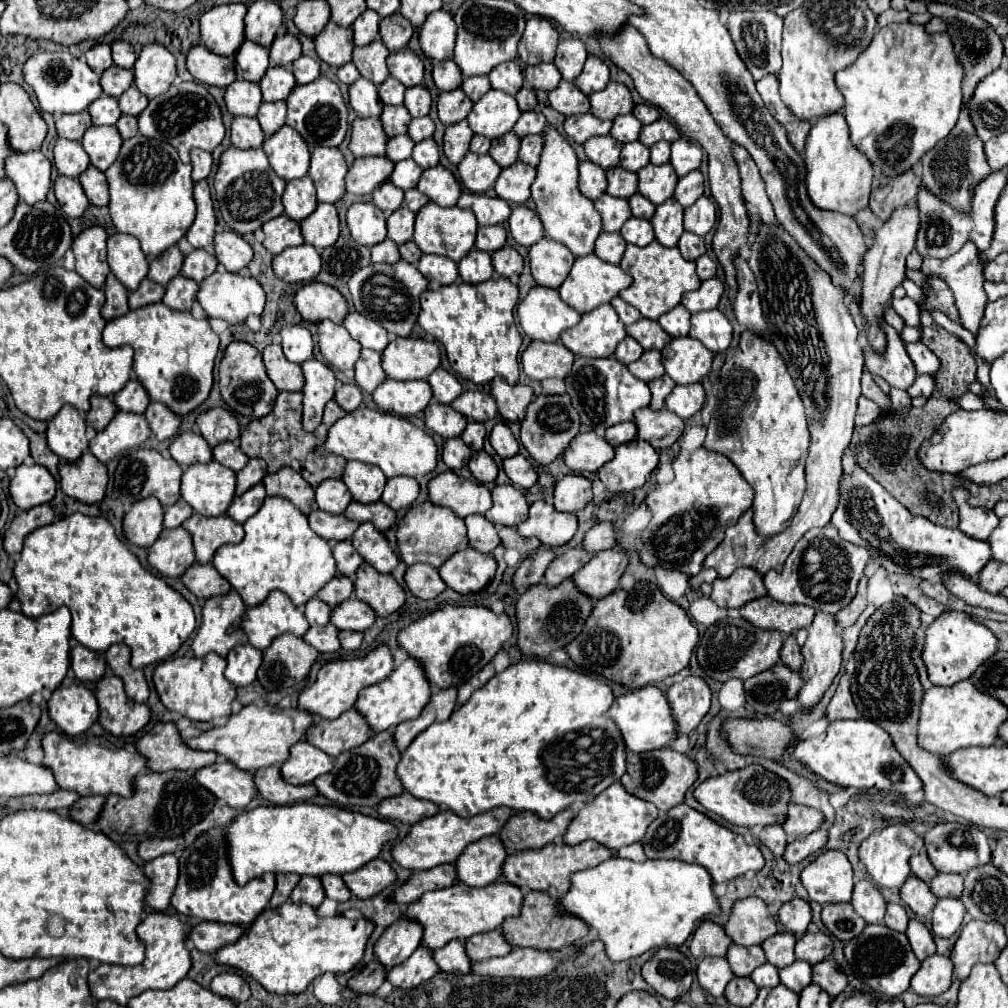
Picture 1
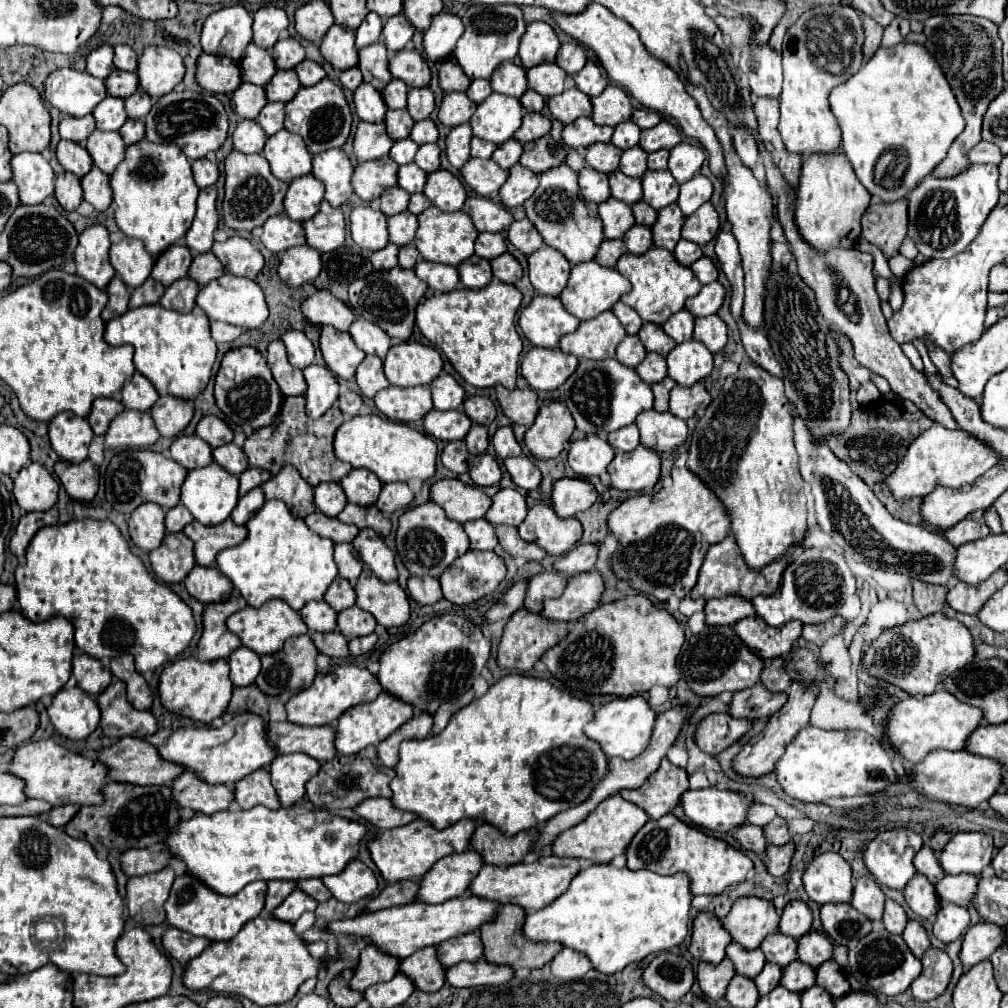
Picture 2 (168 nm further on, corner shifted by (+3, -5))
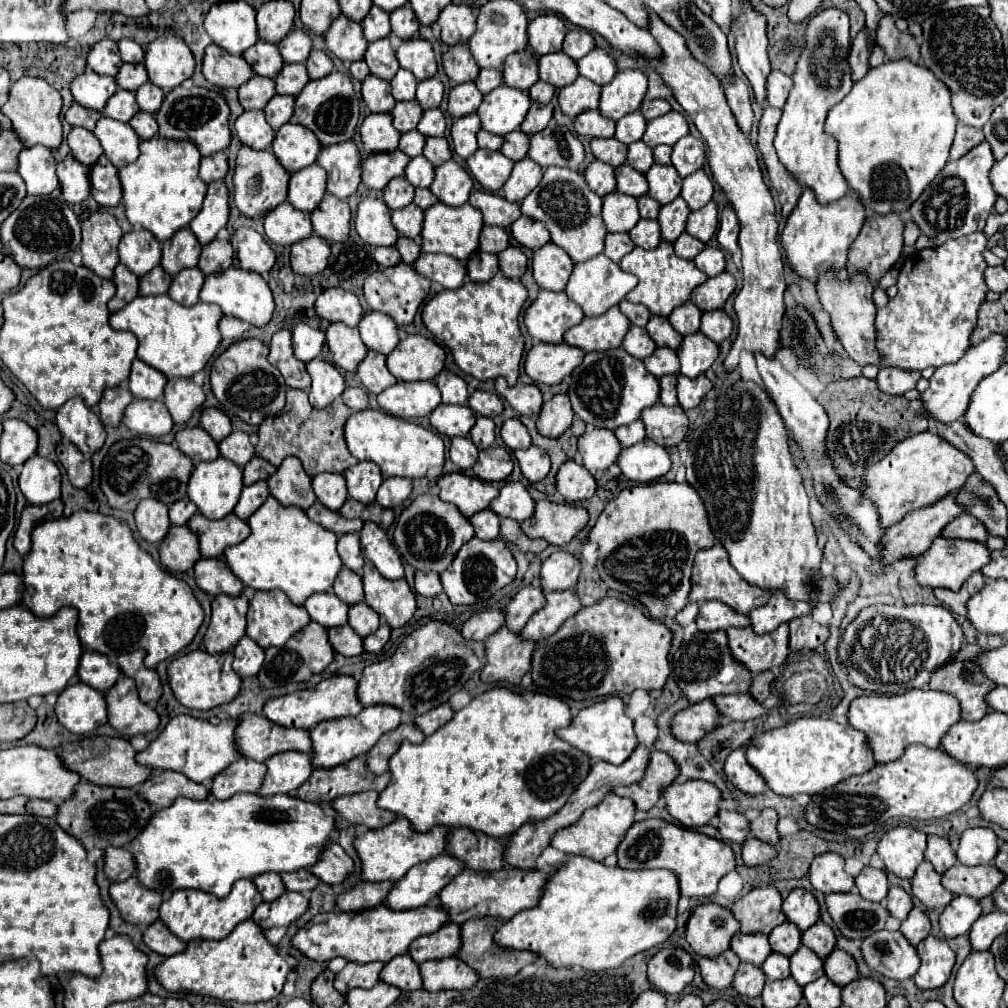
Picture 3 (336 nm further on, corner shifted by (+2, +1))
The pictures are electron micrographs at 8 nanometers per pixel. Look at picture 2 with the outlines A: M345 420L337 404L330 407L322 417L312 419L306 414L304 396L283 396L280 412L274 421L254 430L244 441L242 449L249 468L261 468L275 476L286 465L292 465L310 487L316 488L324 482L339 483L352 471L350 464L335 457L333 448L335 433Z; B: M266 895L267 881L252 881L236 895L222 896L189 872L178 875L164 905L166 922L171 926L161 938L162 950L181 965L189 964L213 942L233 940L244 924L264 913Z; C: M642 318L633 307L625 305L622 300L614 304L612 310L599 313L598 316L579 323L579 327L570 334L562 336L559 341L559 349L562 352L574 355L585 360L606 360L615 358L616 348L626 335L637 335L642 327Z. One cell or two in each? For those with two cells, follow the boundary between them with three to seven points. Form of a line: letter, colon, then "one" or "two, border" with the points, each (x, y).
A: one
B: two, border (170, 926), (191, 934), (205, 936), (212, 942)
C: two, border (612, 310), (619, 322), (627, 334)

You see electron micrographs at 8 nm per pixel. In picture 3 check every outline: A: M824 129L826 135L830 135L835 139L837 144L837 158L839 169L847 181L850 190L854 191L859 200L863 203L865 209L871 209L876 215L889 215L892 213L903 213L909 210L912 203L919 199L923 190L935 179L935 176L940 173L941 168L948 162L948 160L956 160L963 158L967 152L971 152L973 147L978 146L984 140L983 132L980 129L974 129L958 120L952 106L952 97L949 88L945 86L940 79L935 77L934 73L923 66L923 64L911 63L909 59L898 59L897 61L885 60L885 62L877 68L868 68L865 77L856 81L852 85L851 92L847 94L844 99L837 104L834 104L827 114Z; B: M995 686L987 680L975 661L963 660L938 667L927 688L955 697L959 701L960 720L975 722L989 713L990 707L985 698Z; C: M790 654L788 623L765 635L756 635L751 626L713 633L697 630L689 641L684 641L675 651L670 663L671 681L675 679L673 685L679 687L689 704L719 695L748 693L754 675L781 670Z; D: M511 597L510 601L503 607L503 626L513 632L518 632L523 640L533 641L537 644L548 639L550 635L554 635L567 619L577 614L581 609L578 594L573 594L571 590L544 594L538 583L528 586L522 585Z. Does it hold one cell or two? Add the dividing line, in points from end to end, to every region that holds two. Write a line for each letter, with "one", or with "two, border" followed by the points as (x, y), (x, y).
A: two, border (958, 120), (955, 124), (954, 137), (949, 147), (950, 159)
B: one
C: two, border (726, 631), (725, 634), (730, 653), (753, 676)
D: two, border (545, 594), (544, 604), (526, 621), (524, 627), (518, 632)

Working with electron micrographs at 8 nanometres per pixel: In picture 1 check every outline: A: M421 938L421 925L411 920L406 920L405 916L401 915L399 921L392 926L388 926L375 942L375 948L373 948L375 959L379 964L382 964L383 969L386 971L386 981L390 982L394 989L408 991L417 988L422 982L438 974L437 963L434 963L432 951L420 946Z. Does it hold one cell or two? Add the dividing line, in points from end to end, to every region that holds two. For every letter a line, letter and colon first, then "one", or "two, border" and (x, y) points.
A: two, border (419, 946), (403, 961), (393, 965), (386, 971)

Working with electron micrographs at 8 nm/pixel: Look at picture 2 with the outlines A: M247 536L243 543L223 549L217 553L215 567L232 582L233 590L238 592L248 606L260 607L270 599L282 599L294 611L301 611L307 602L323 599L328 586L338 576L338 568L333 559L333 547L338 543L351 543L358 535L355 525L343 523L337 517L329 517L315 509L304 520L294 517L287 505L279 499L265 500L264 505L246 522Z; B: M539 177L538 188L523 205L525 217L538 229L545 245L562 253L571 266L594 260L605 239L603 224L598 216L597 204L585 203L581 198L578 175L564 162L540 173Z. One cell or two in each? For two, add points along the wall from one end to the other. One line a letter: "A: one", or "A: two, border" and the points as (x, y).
A: two, border (304, 520), (305, 524), (312, 531), (317, 535), (330, 539), (334, 544)
B: one

